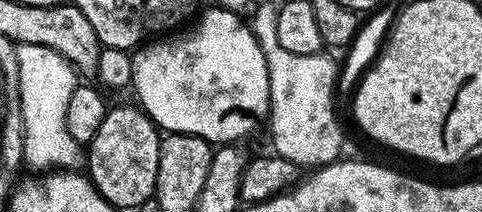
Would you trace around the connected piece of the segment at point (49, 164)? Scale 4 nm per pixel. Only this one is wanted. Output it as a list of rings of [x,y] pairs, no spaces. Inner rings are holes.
[[[20,44],[16,47],[19,67],[19,93],[23,115],[23,158],[35,170],[71,170],[81,160],[81,145],[69,134],[65,126],[65,110],[69,107],[69,94],[73,94],[77,73],[57,50],[45,46]]]

